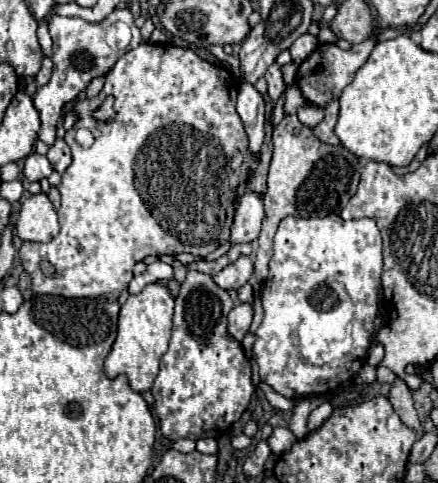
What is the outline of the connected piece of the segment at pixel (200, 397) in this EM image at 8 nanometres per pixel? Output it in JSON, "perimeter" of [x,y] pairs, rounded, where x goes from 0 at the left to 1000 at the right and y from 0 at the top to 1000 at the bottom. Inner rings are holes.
{"perimeter":[[[427,561],[422,582],[413,586],[413,602],[400,615],[400,656],[395,656],[395,694],[386,702],[386,723],[368,739],[363,776],[345,805],[354,822],[354,855],[363,863],[363,884],[372,905],[386,913],[404,913],[413,905],[427,909],[463,909],[509,905],[523,884],[550,863],[564,847],[573,818],[582,810],[573,793],[573,756],[559,743],[550,710],[527,702],[518,689],[518,652],[532,640],[532,623],[514,598],[491,590],[486,573],[459,561]]]}

